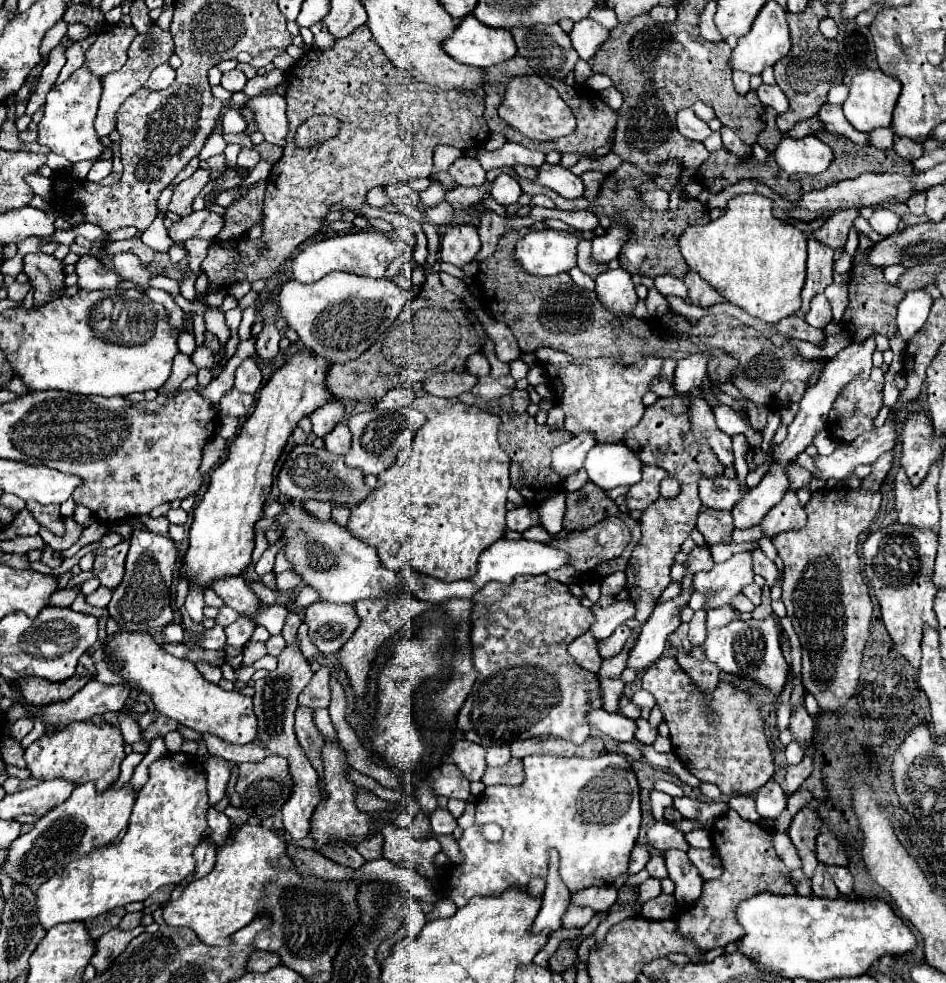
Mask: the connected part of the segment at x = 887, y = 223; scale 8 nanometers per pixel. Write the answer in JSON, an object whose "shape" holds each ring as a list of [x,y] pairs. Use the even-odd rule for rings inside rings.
{"shape":[[[876,208],[874,214],[870,216],[870,226],[882,236],[890,236],[892,232],[896,232],[898,222],[900,218],[892,210],[886,210],[886,208]]]}

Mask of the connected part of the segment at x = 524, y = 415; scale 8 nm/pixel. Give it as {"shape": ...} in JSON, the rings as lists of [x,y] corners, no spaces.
{"shape":[[[514,390],[512,394],[498,398],[494,402],[478,400],[470,392],[460,394],[458,400],[468,404],[468,406],[480,406],[486,412],[500,416],[502,424],[498,428],[498,442],[500,442],[502,450],[510,456],[510,484],[522,494],[526,504],[532,506],[532,502],[534,502],[540,506],[544,500],[548,500],[556,492],[556,486],[564,484],[564,476],[552,472],[552,450],[558,444],[568,442],[572,438],[572,434],[564,428],[562,430],[550,430],[546,424],[544,426],[536,424],[536,420],[526,412],[526,404],[530,404],[528,390]]]}

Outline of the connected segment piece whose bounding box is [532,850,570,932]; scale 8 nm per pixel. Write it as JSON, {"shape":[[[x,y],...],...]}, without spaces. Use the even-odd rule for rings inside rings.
{"shape":[[[550,850],[550,870],[546,876],[546,890],[542,896],[542,908],[540,914],[536,916],[536,922],[532,926],[532,932],[540,932],[540,930],[558,930],[562,924],[562,916],[568,908],[570,902],[570,890],[566,888],[566,884],[560,880],[558,874],[558,852]]]}

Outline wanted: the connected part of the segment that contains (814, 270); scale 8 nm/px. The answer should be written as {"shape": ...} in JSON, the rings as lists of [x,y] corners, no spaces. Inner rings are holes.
{"shape":[[[808,240],[808,276],[802,290],[802,310],[794,316],[804,316],[810,298],[818,292],[824,292],[824,288],[832,284],[832,266],[834,252],[828,246],[818,244],[816,240]]]}

